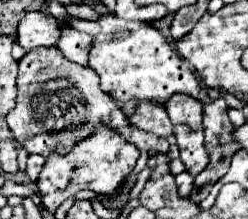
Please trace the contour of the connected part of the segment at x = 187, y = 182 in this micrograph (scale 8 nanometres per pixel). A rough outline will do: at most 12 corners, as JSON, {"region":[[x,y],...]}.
{"region":[[188,171],[176,175],[178,195],[190,199],[194,177]]}

